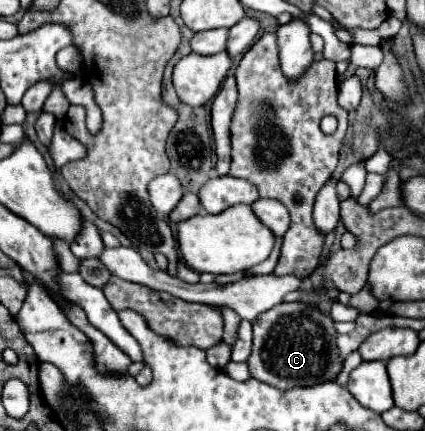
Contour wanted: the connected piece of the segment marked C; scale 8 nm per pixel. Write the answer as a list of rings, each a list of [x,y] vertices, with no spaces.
[[[281,303],[253,321],[253,351],[247,361],[251,377],[277,389],[335,381],[343,369],[331,315],[311,303]]]

